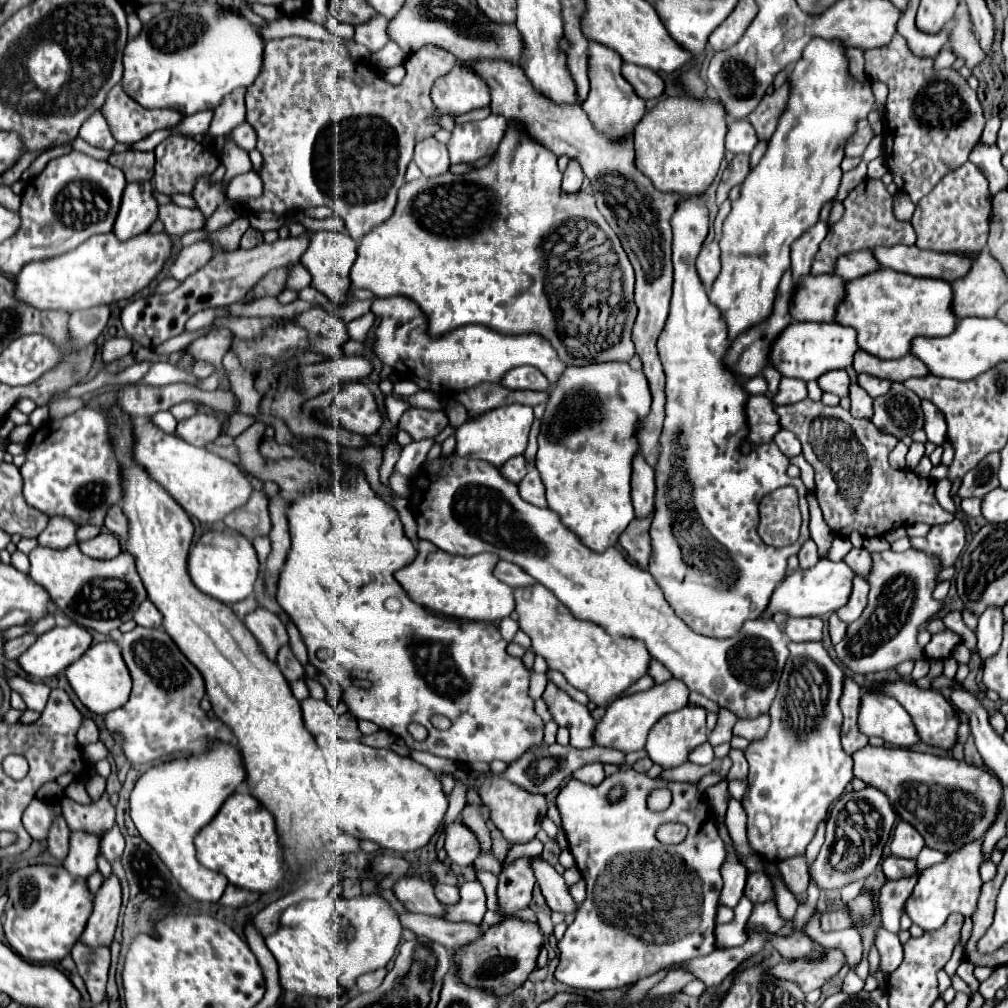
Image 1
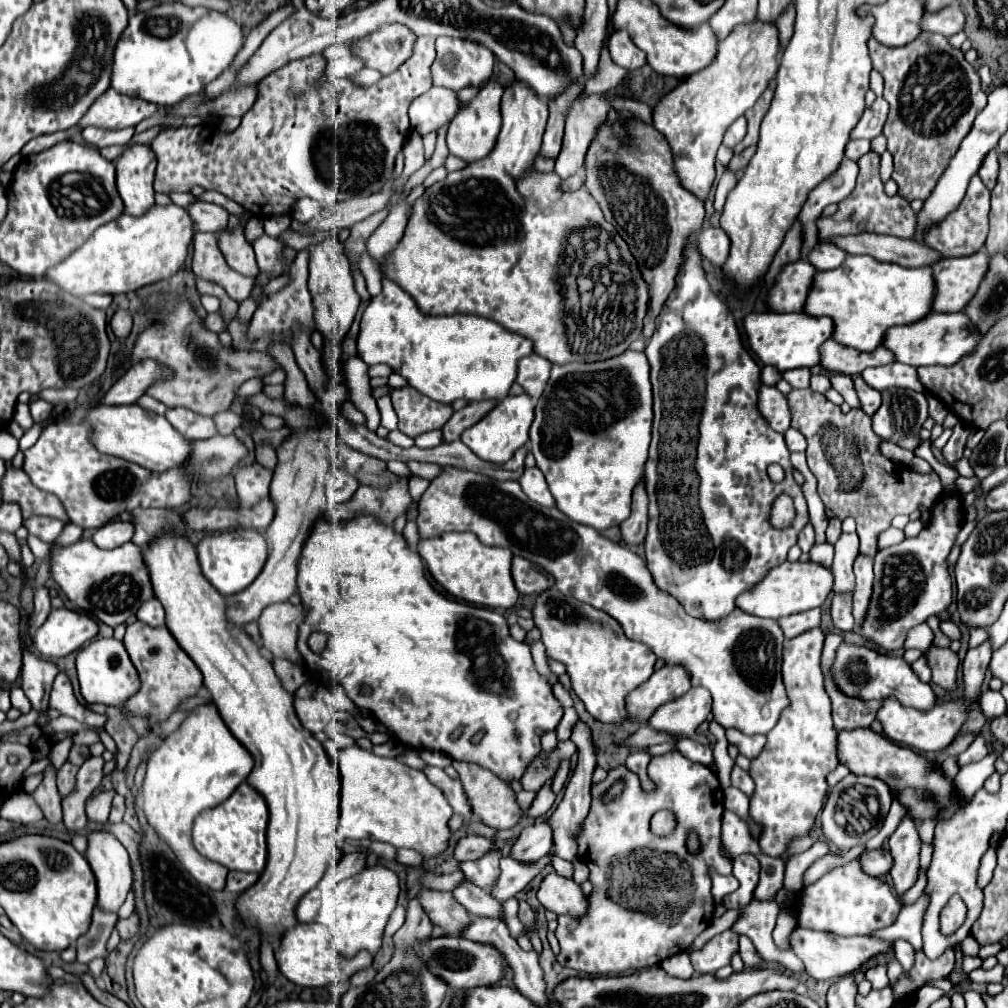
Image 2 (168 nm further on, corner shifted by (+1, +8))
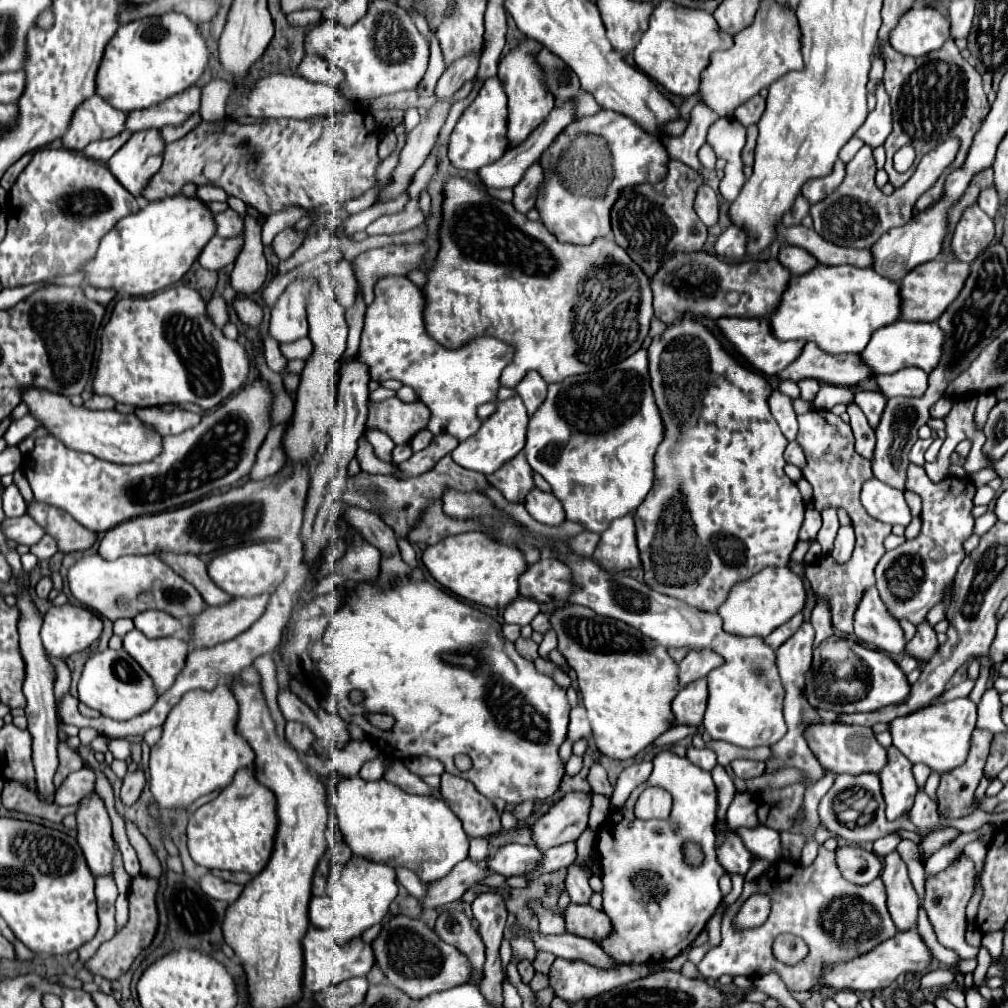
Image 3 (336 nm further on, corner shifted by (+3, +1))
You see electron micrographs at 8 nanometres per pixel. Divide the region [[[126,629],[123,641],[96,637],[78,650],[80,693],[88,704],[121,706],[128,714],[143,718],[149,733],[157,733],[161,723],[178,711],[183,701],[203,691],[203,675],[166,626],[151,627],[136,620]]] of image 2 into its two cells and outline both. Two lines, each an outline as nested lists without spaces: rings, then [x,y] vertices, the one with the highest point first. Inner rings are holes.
[[[136,620],[126,629],[122,642],[139,675],[140,689],[122,703],[121,708],[138,719],[143,718],[149,733],[157,733],[161,723],[178,711],[183,701],[203,691],[203,675],[166,626],[151,627]]]
[[[96,637],[88,644],[84,644],[84,647],[77,652],[76,668],[79,686],[81,686],[80,693],[88,704],[101,703],[119,707],[140,689],[137,670],[123,642],[114,637],[107,639]]]

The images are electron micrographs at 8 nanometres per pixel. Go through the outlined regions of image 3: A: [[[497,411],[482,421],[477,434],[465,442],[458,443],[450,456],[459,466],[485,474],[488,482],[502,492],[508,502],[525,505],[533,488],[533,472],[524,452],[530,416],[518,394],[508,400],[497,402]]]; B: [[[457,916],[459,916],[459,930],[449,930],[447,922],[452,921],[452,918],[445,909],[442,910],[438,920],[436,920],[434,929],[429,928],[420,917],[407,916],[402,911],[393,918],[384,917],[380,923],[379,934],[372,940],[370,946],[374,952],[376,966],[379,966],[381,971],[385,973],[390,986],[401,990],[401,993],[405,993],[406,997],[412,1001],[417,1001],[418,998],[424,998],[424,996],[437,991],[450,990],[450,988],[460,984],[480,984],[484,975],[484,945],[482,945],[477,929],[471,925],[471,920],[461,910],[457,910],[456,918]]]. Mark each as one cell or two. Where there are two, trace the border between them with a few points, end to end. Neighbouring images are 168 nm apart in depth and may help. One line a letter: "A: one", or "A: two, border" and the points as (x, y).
A: two, border (523, 451), (506, 461), (495, 472), (486, 475)
B: two, border (434, 928), (434, 931), (444, 941), (454, 945), (466, 958), (470, 969), (468, 982)

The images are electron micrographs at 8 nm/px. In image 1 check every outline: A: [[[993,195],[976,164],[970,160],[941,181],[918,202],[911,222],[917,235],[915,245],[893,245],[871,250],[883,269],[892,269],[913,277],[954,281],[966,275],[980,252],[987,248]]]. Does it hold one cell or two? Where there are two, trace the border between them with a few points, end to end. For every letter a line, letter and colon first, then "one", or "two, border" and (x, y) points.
A: two, border (915, 246), (937, 252), (963, 254), (966, 257), (974, 258)

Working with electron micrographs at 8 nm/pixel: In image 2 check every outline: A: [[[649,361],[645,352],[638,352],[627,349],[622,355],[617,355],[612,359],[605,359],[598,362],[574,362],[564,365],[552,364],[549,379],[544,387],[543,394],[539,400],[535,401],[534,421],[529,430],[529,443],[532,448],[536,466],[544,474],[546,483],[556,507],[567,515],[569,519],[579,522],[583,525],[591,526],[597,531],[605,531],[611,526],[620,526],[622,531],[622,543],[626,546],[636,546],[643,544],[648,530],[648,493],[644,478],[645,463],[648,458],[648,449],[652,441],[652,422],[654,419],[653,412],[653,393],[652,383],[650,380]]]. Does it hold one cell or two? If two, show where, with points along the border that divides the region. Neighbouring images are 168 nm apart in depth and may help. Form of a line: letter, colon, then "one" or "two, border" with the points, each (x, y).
A: two, border (643, 479), (632, 489), (630, 512), (620, 525)

